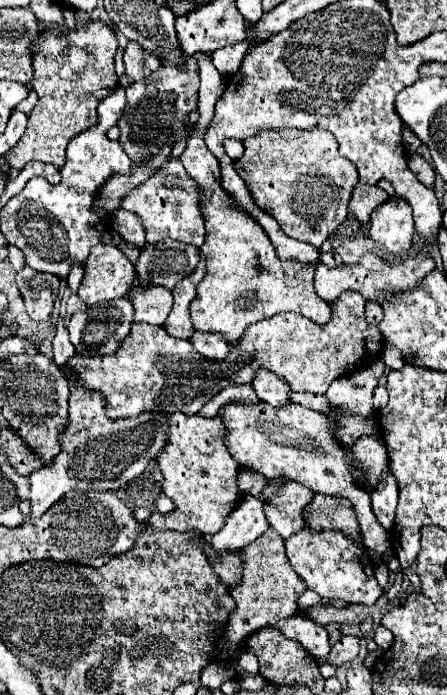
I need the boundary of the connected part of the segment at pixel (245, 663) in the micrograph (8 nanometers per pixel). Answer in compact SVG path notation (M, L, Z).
M242 647L235 666L236 675L242 673L259 674L259 663L257 657L245 647Z

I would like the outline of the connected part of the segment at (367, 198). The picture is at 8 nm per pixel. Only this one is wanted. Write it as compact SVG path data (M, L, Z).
M358 183L354 187L352 199L350 199L350 211L360 223L370 223L370 213L380 207L384 201L388 201L388 193L380 189L378 185L364 185Z

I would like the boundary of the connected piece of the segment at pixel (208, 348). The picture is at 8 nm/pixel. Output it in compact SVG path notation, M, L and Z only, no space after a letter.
M194 331L190 341L196 347L196 351L208 359L224 359L228 355L228 343L220 333Z

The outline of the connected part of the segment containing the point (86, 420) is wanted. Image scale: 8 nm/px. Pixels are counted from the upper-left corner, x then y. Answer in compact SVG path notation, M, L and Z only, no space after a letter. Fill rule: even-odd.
M70 381L68 425L60 433L60 453L52 465L42 467L30 477L30 515L26 521L40 519L64 493L76 491L118 491L136 479L164 447L168 415L142 413L140 417L108 421L104 417L104 397Z

